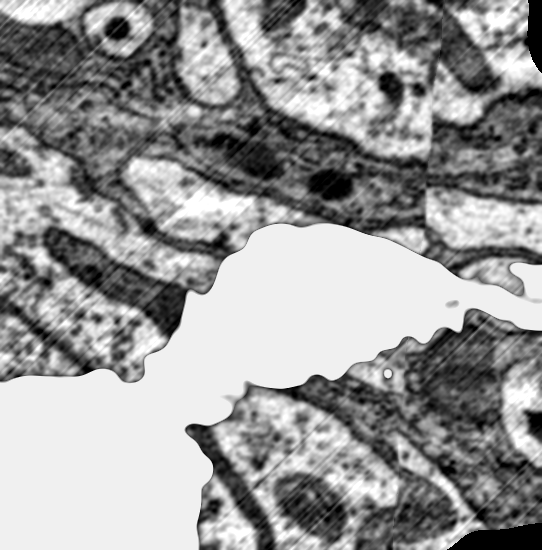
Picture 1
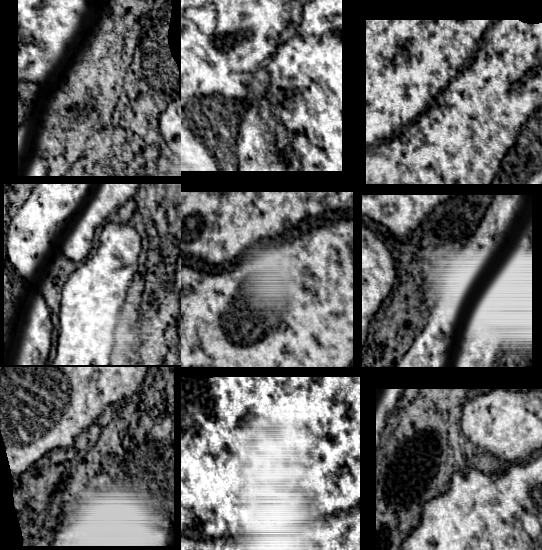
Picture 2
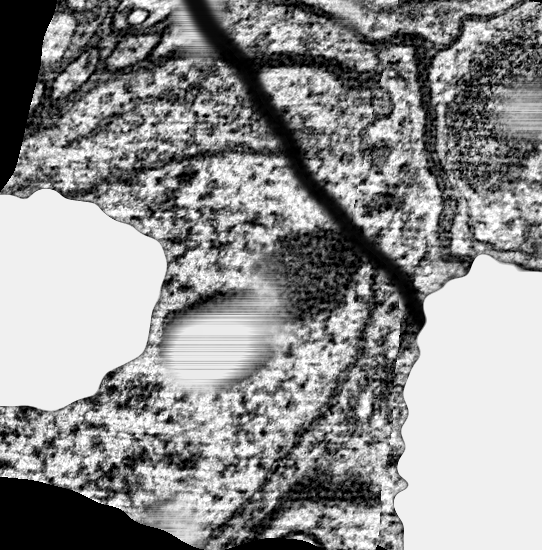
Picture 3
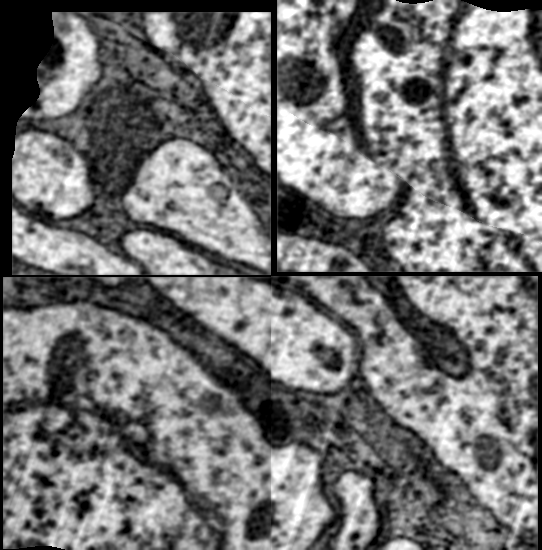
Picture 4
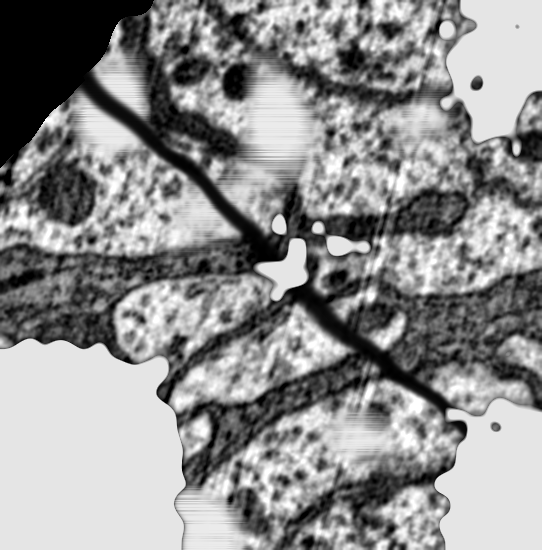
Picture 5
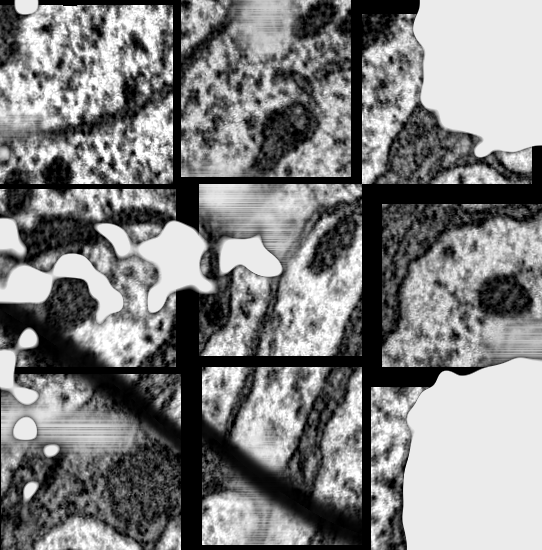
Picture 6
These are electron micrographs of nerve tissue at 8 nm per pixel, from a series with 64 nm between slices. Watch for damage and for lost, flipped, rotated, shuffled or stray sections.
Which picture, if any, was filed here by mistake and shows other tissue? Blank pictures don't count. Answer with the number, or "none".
3

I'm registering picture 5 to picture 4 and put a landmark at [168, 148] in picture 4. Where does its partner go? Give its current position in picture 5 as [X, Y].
[126, 315]

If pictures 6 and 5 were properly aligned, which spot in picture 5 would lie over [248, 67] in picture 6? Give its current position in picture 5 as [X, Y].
[449, 137]

